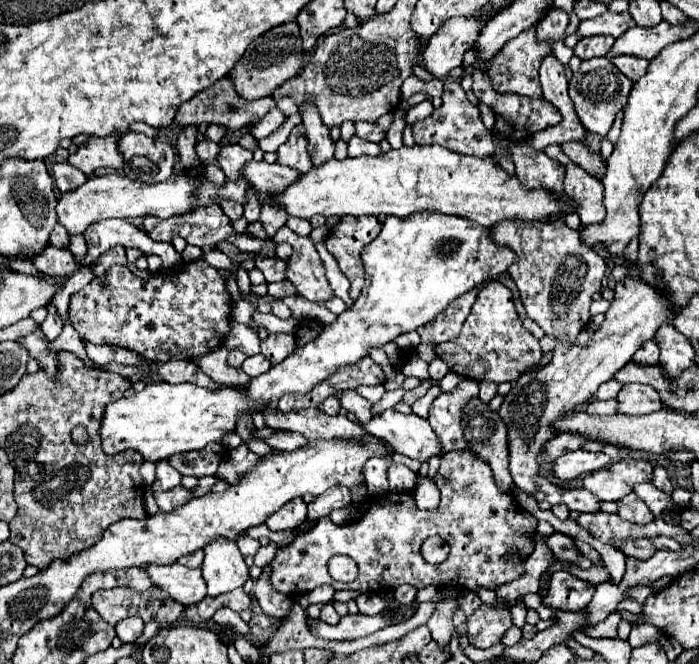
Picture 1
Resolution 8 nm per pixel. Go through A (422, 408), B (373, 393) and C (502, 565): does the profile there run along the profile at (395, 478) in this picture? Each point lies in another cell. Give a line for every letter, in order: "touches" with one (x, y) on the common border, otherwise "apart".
A: apart
B: apart
C: touches (400, 491)

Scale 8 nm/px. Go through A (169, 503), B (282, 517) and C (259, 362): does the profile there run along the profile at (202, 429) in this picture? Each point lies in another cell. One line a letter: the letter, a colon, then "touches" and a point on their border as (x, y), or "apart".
A: apart
B: apart
C: touches (261, 373)

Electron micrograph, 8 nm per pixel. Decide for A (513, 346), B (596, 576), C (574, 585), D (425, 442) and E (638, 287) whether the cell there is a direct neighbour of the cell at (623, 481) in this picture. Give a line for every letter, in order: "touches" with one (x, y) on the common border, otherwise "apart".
A: apart
B: apart
C: apart
D: apart
E: touches (591, 493)

